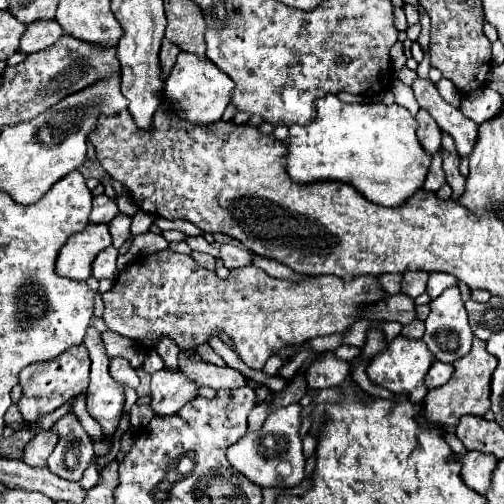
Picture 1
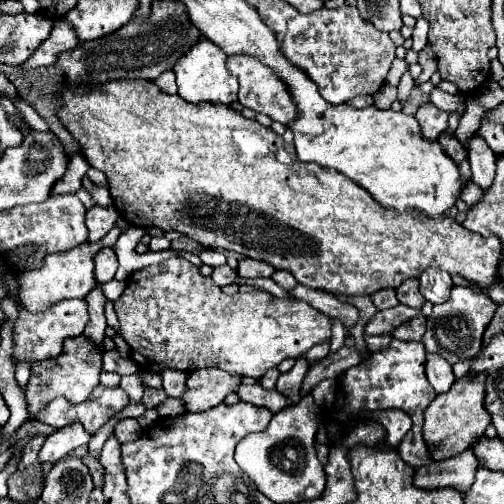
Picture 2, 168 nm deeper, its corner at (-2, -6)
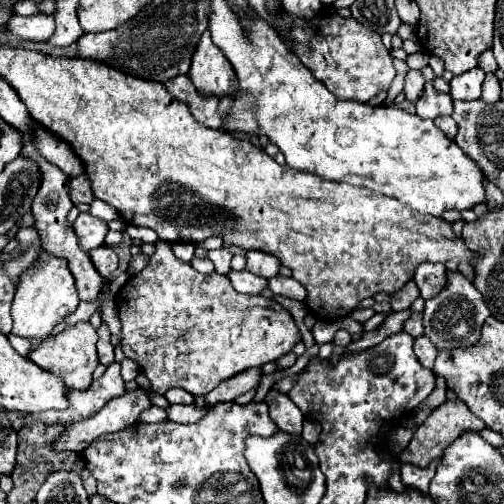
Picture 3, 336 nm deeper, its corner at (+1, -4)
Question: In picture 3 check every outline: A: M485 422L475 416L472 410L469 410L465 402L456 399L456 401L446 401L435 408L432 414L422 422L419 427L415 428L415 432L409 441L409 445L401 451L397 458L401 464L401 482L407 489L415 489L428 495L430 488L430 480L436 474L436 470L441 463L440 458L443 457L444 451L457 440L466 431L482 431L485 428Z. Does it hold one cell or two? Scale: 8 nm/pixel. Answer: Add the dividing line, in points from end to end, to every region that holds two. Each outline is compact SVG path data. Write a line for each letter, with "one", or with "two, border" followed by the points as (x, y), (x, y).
A: two, border (439, 459), (433, 459), (425, 467), (406, 462), (402, 464)

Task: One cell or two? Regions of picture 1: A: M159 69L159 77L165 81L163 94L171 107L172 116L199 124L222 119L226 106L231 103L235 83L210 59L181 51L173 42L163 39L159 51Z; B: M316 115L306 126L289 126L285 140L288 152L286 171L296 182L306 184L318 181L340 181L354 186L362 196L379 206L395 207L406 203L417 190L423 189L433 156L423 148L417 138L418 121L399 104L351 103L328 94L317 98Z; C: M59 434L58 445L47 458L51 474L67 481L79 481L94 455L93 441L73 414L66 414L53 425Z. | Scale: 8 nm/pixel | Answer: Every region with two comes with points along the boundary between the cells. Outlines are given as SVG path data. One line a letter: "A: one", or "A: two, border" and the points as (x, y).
A: two, border (180, 50), (172, 66), (165, 81)
B: one
C: one

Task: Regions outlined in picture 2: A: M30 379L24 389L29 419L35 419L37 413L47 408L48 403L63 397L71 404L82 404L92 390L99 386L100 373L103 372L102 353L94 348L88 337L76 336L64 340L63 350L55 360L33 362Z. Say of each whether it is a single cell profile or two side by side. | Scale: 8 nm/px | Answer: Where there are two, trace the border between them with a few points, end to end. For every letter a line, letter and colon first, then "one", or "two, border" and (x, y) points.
A: one

